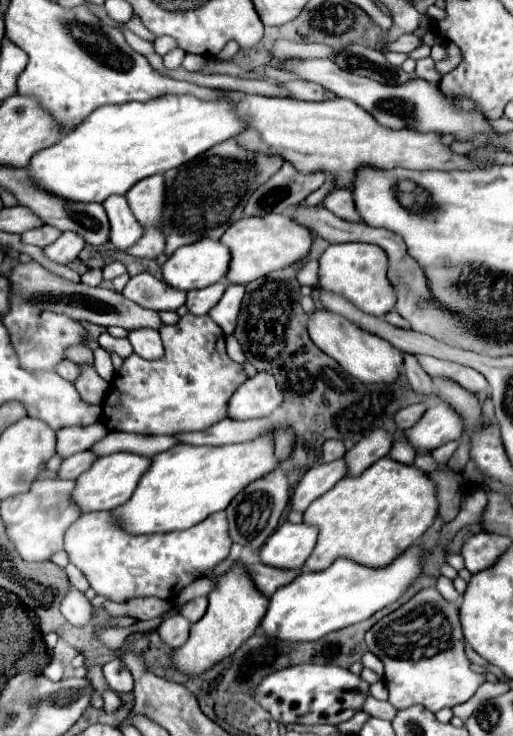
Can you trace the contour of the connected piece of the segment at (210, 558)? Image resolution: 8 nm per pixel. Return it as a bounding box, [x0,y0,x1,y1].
[64,511,232,603]

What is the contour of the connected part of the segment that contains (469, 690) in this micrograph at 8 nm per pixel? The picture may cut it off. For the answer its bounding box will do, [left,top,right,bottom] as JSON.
[366,589,486,713]

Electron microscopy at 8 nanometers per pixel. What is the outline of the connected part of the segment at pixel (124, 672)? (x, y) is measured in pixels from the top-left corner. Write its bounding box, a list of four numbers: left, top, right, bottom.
[104,659,134,693]

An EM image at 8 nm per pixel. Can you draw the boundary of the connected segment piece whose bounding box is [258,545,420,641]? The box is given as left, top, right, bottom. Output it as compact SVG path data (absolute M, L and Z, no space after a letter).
M416 545L410 547L406 553L402 553L396 561L392 561L384 569L368 569L368 567L362 567L348 559L336 559L324 571L318 571L318 573L302 571L292 583L280 587L270 597L270 607L264 615L264 619L260 621L258 633L264 633L264 637L276 637L280 641L316 641L332 631L360 623L360 621L368 619L372 613L376 613L378 609L394 603L408 589L408 585L418 577L418 573L420 573L420 549Z

